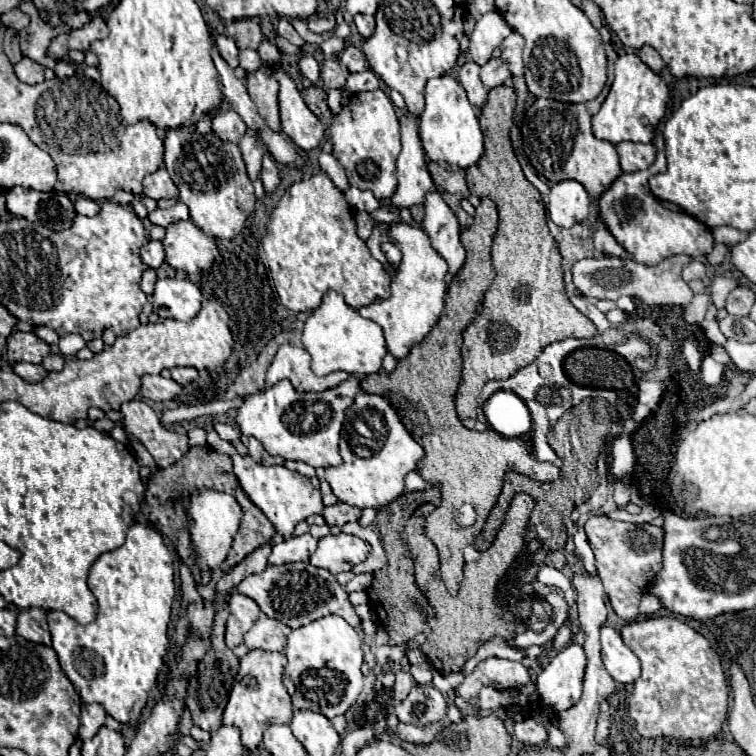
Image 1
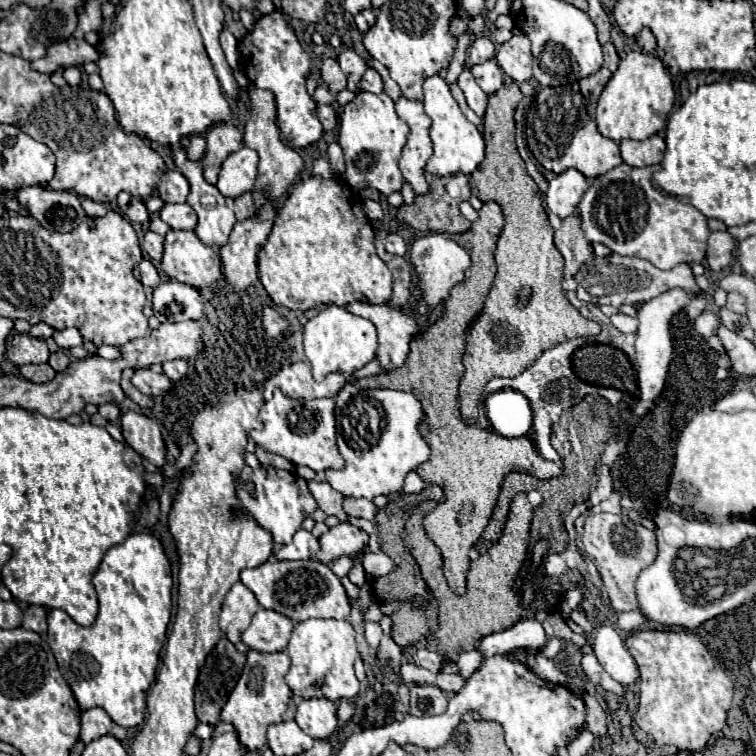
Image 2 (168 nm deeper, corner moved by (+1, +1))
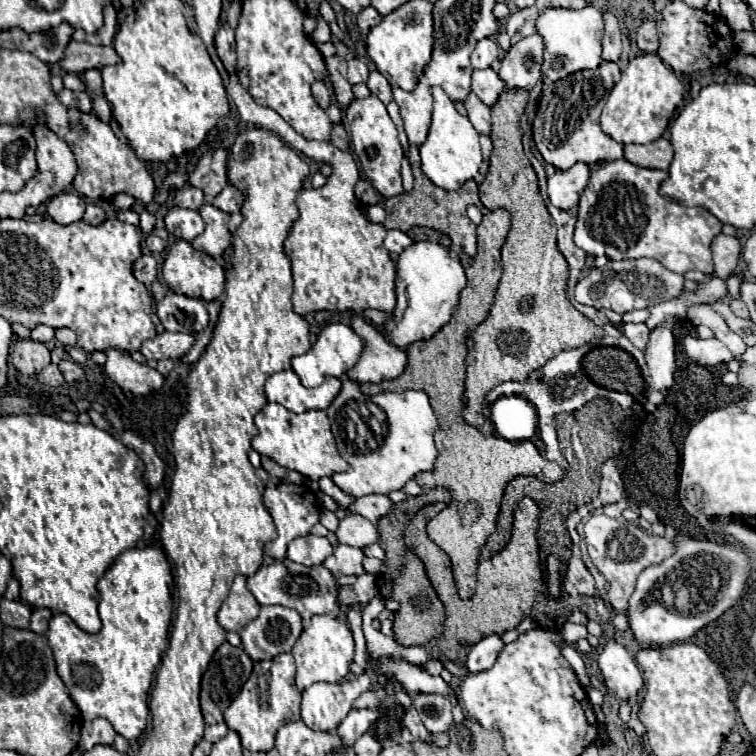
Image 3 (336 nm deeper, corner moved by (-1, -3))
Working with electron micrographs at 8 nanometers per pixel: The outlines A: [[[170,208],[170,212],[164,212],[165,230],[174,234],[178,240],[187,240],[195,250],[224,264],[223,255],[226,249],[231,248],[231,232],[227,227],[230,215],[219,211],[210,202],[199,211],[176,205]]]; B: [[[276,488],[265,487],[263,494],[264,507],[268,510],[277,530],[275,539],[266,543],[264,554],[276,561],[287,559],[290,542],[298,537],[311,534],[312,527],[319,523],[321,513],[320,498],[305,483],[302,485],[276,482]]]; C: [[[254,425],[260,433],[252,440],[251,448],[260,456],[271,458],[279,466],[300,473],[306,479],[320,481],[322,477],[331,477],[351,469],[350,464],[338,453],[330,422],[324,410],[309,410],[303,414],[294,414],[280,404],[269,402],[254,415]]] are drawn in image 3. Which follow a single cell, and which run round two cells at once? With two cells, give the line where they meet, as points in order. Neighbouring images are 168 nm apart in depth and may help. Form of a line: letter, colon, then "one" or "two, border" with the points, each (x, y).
A: two, border (199, 211), (199, 215), (204, 222), (204, 228), (189, 241)
B: one
C: one

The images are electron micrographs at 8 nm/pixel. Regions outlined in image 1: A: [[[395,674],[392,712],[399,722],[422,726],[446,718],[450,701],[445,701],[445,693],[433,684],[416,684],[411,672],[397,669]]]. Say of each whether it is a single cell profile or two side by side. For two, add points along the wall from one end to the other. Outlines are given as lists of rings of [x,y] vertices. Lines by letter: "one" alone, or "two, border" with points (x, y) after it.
A: two, border (415, 683), (410, 688), (406, 697), (393, 705)

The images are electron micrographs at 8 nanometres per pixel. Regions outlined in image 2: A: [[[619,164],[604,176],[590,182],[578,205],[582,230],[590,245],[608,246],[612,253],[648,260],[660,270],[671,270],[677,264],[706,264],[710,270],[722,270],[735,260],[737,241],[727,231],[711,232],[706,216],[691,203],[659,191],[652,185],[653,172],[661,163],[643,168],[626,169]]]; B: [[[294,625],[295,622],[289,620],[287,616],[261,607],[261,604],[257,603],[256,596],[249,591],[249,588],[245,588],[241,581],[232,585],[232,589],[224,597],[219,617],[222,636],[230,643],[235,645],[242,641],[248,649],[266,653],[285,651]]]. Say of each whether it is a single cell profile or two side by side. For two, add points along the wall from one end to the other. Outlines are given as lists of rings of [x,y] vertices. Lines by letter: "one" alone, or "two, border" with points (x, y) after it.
A: two, border (711, 232), (706, 241), (704, 262)
B: two, border (261, 607), (241, 633), (241, 640)

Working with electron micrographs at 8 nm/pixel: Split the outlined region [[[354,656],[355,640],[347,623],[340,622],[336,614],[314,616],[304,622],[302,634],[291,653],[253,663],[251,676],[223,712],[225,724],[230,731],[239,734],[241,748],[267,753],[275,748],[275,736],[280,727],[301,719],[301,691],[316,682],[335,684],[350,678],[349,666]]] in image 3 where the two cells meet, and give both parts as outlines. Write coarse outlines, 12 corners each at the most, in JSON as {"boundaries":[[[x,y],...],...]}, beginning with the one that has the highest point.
{"boundaries":[[[336,614],[304,622],[297,688],[350,678],[355,640]],[[291,653],[253,663],[223,712],[241,748],[267,753],[301,719]]]}

